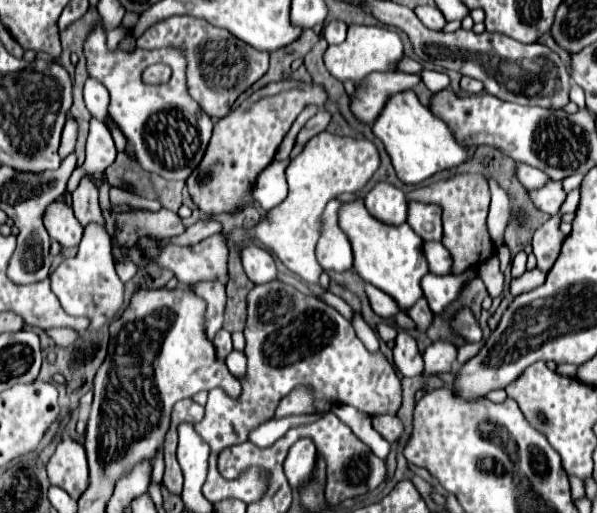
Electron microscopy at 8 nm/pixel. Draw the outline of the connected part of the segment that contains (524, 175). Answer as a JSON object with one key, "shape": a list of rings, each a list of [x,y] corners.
{"shape":[[[515,163],[515,175],[519,177],[519,181],[525,189],[535,189],[549,181],[549,177],[541,169],[535,169],[535,167],[523,165],[523,163]]]}

